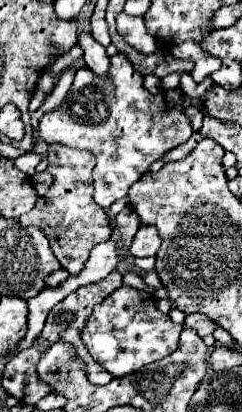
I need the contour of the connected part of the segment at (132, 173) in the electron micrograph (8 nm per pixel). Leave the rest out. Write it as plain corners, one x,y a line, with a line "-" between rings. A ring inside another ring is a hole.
115,54
115,56
111,56
111,68
109,68
109,74
105,74
105,76
97,76
95,72
91,72
89,68
83,68
83,66
77,68
75,80
71,84
71,90
67,92
65,102
57,110
43,114
41,124
39,124
39,136
47,144
63,144
69,148
81,148
81,150
93,152
95,202
101,208
109,208
115,200
119,200
127,194
127,190
147,172
151,162
159,160
163,156
163,152
183,144
193,134
185,108
189,108
189,106
201,108
203,102
205,102
205,98
185,96
185,92
181,88
165,90
159,96
151,94
149,90
143,88
143,78
139,72
133,70
129,60
121,54

